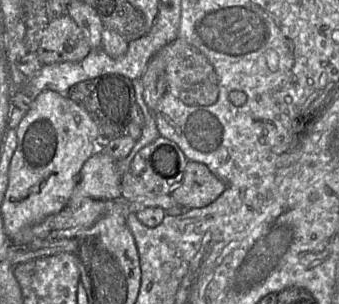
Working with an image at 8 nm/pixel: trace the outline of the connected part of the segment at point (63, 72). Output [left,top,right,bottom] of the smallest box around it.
[16,48,117,98]

